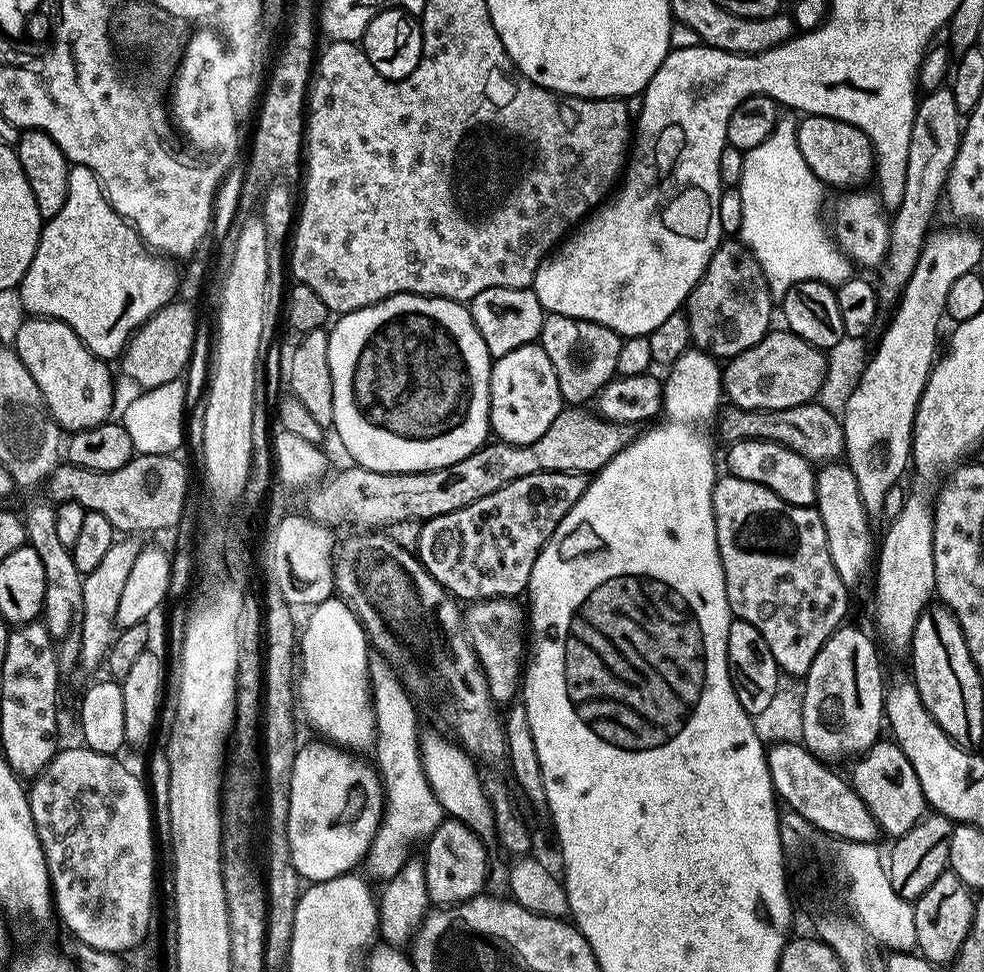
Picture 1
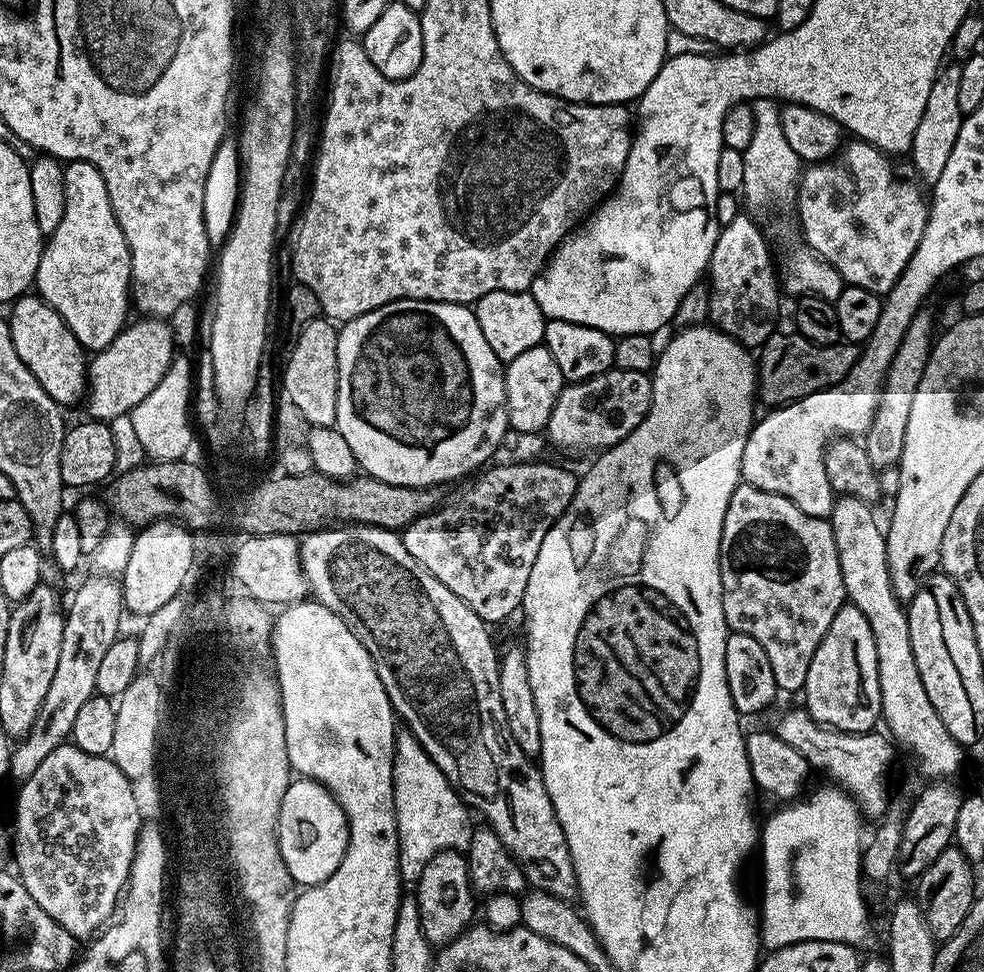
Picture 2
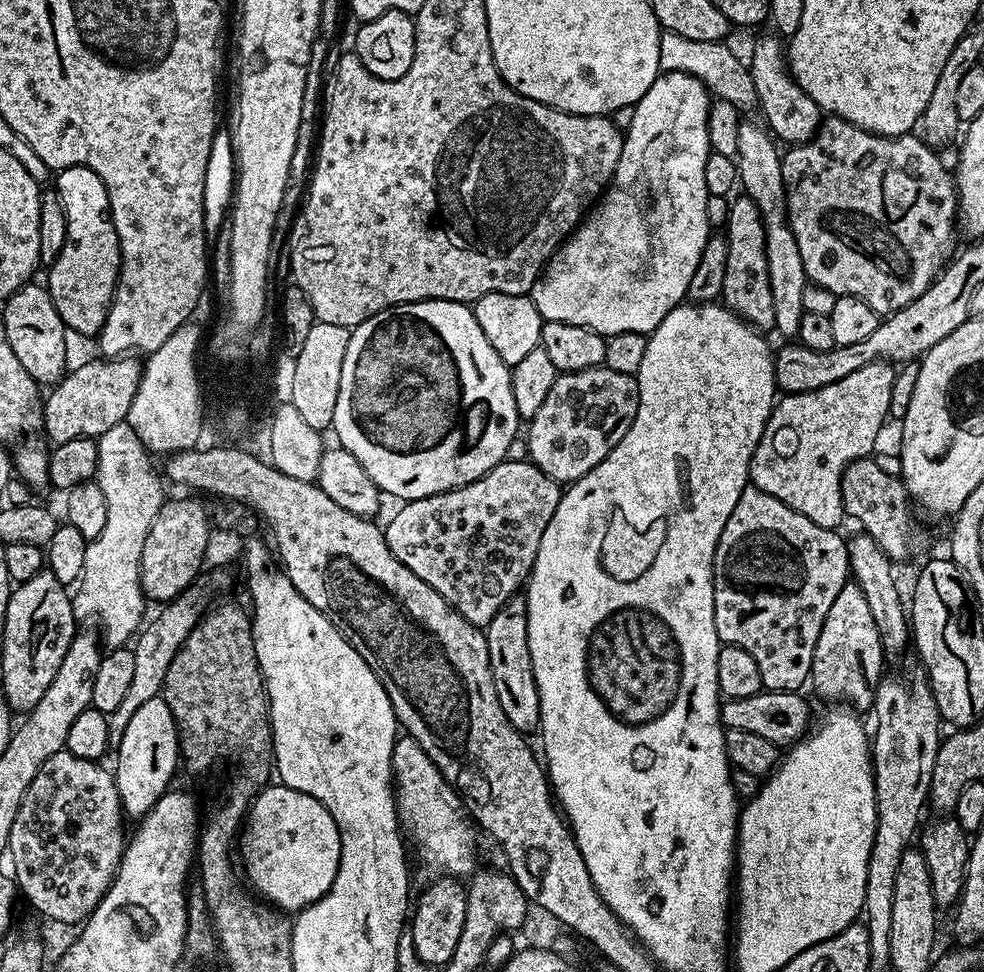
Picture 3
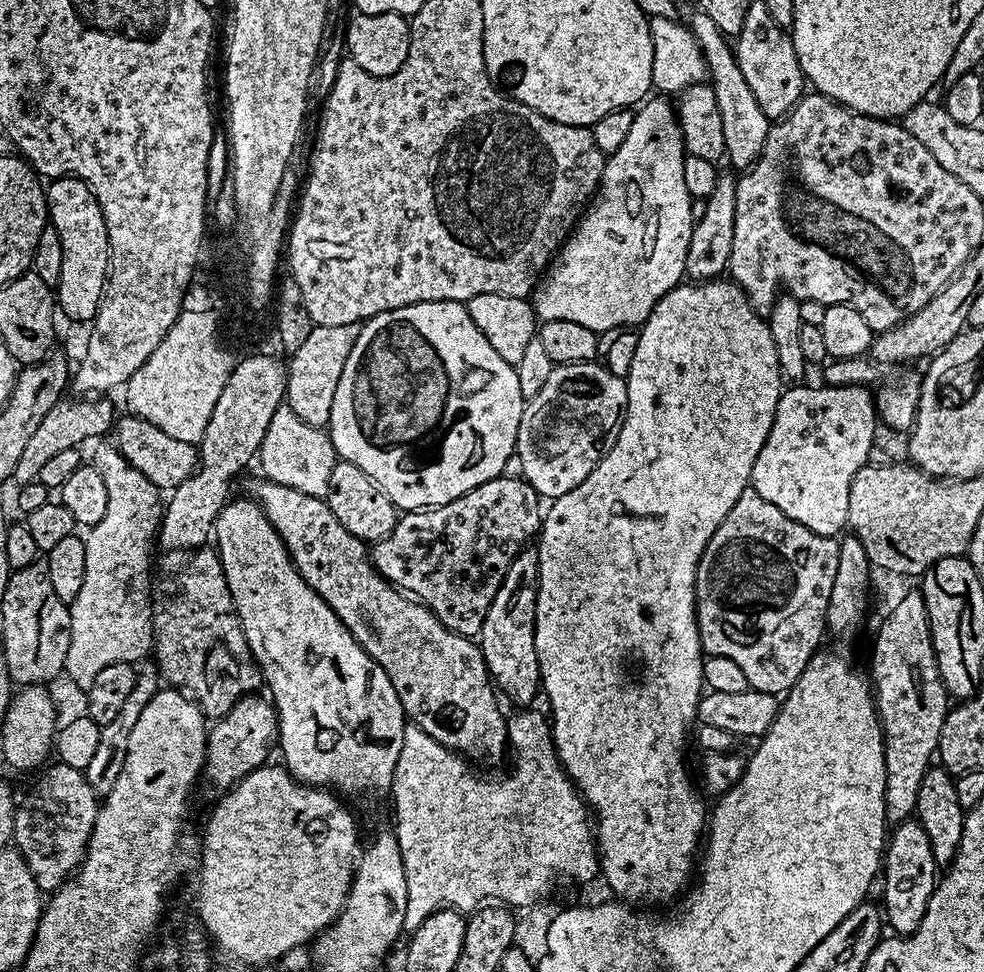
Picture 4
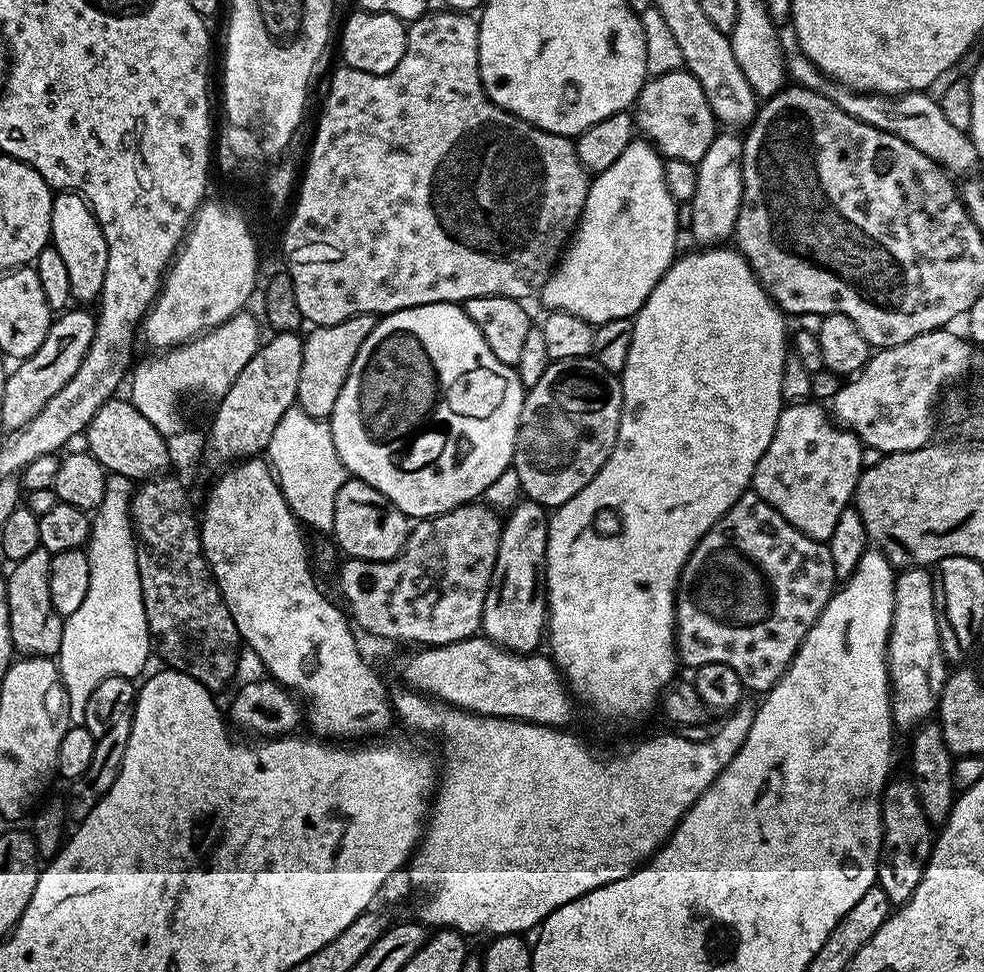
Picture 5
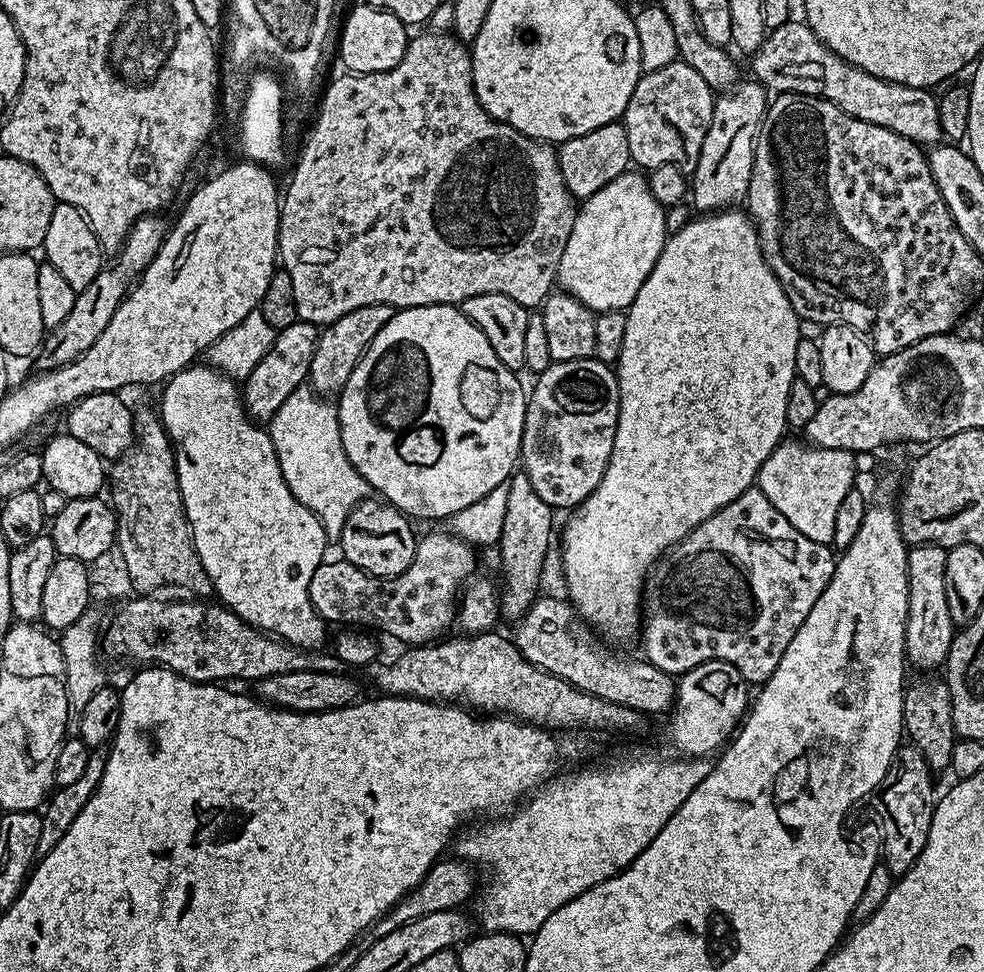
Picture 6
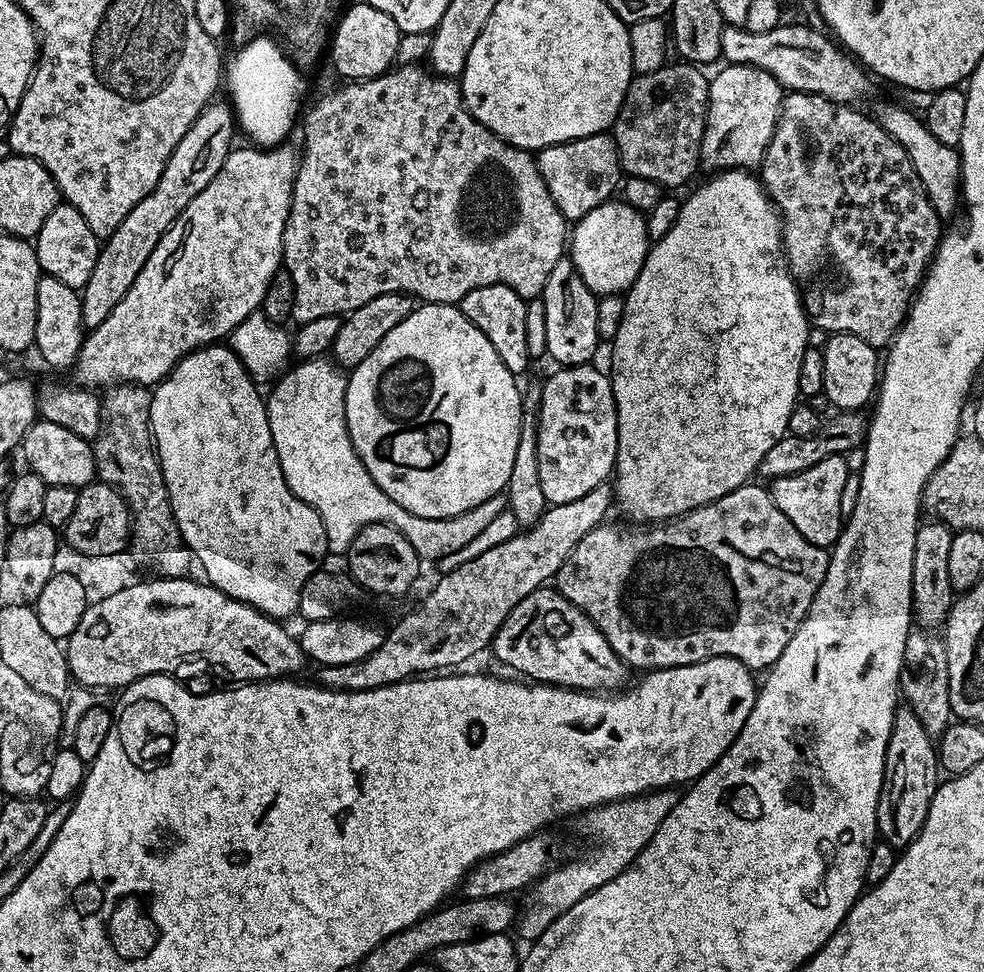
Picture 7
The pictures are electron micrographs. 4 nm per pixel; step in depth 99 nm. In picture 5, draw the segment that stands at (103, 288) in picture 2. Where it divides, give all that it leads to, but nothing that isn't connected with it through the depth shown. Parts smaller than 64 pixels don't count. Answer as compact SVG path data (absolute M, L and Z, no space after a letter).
M57 191L52 197L52 238L51 247L58 250L62 263L66 265L66 275L70 278L72 300L76 302L95 301L102 290L102 282L106 278L106 238L102 234L102 226L96 221L92 208L78 192Z

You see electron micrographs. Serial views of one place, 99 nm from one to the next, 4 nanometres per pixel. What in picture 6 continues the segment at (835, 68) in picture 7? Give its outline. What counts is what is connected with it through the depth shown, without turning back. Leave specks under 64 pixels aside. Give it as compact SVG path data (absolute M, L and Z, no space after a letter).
M788 20L782 26L771 29L760 49L751 53L750 60L751 75L773 93L797 92L803 96L821 96L838 106L838 110L862 122L894 130L894 134L913 140L915 144L931 146L941 143L937 97L929 89L883 80L846 62L830 51L806 22L799 24Z

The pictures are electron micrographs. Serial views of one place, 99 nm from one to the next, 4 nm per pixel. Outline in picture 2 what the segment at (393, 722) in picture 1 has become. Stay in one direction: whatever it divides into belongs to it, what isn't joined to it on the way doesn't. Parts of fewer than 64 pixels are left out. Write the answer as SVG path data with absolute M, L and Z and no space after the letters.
M401 731L396 738L396 753L392 759L392 789L396 807L396 825L400 843L400 878L404 882L420 879L434 854L467 849L474 821L463 804L461 793L450 783L446 774L426 754L414 733Z

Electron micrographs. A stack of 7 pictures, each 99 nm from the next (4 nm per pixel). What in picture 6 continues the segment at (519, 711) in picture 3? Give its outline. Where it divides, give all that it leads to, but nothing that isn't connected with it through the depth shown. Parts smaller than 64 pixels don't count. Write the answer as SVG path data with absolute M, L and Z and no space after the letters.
M523 470L513 471L507 481L506 522L502 522L502 534L498 551L500 551L500 568L504 571L504 585L498 588L500 597L500 616L509 622L521 620L538 598L540 575L544 572L544 559L548 556L548 543L552 540L552 516L554 510L542 497L530 478Z

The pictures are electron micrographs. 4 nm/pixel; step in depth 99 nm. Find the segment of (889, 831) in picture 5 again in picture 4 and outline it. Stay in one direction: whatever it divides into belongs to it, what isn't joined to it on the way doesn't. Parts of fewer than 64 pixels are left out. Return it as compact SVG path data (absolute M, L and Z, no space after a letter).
M909 818L891 829L882 857L882 880L883 876L883 919L887 927L888 924L892 927L893 933L908 936L918 930L922 914L926 914L926 906L938 883L938 865L934 850L930 850L930 838L926 838L926 830L922 830L919 820Z

